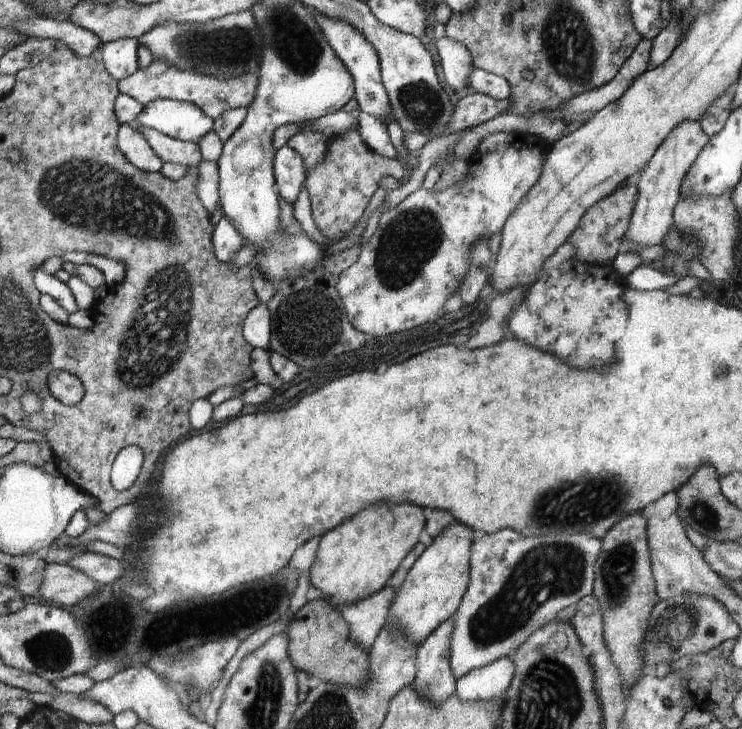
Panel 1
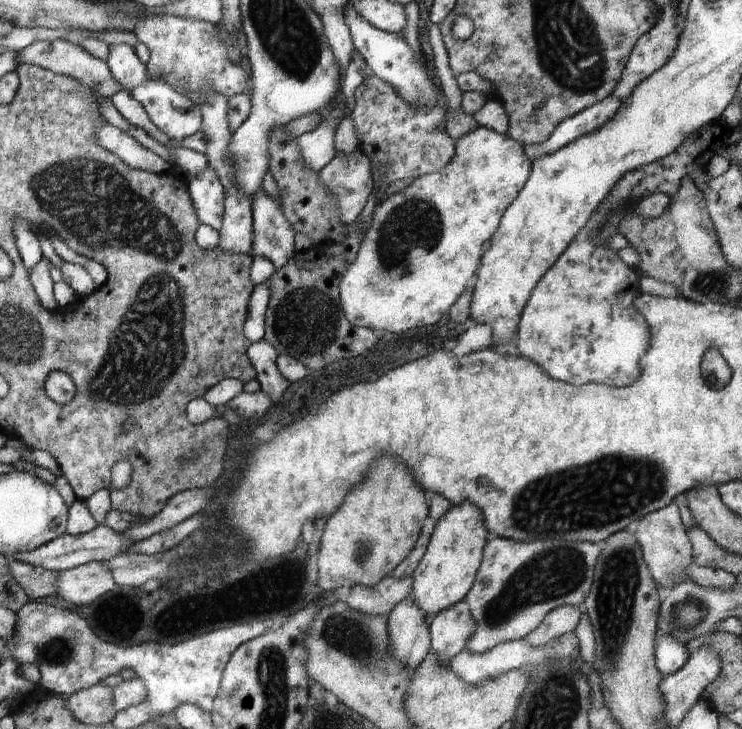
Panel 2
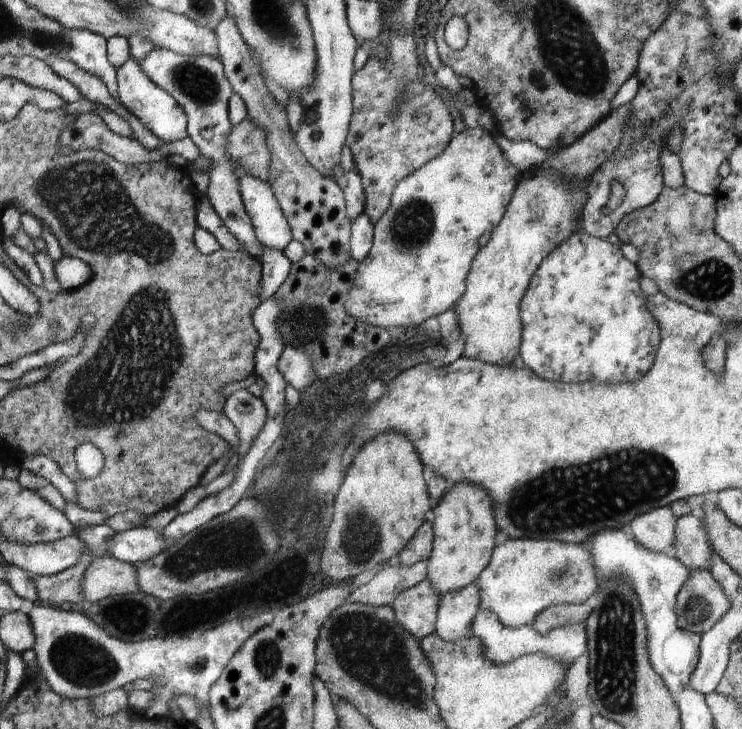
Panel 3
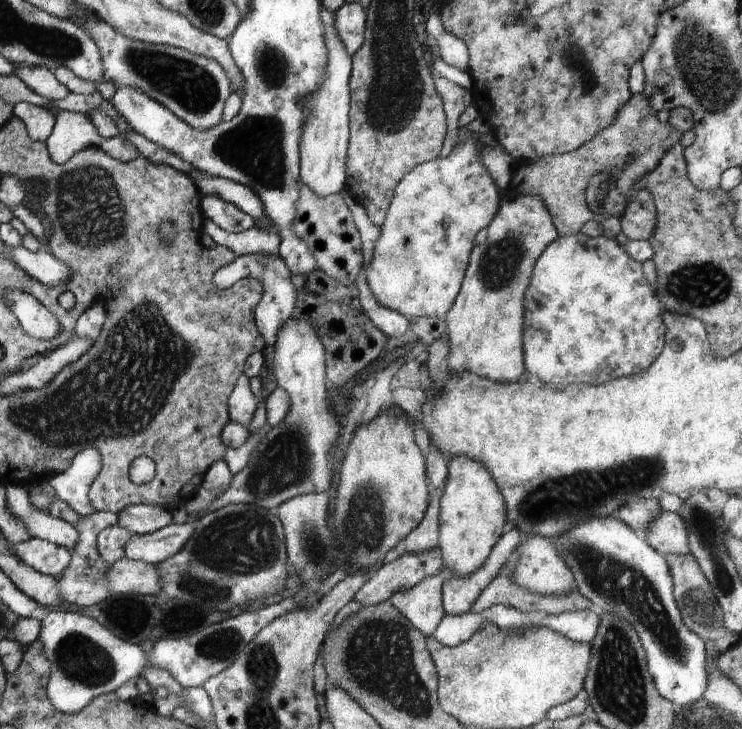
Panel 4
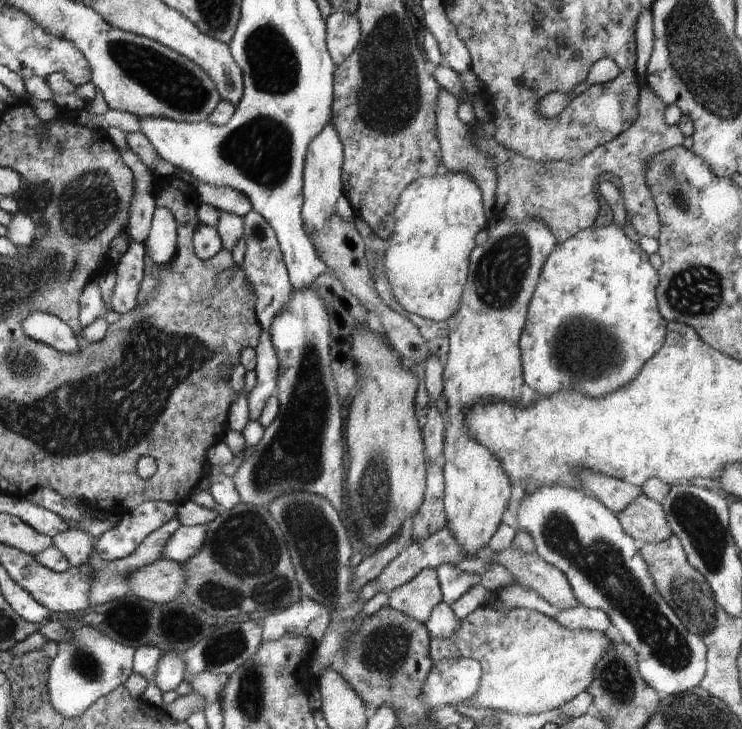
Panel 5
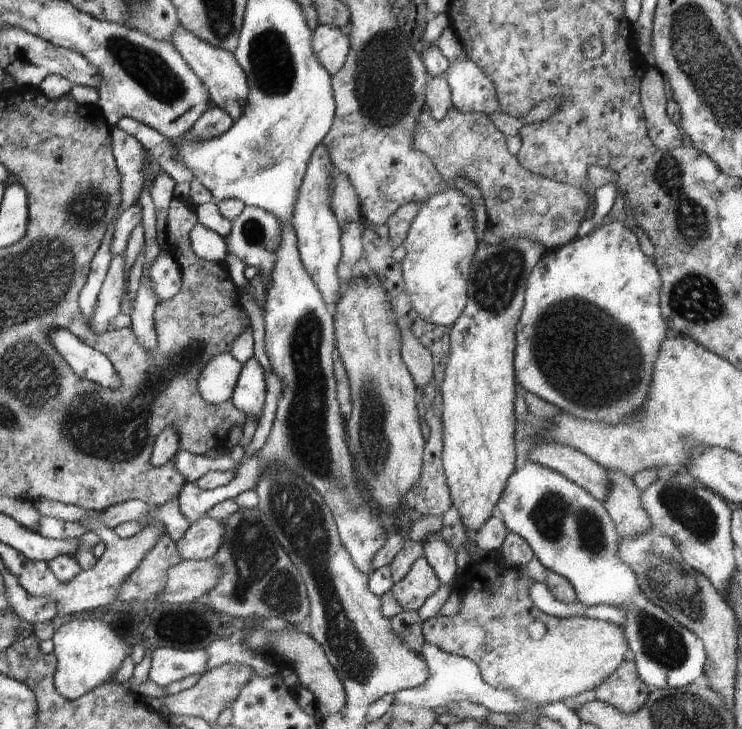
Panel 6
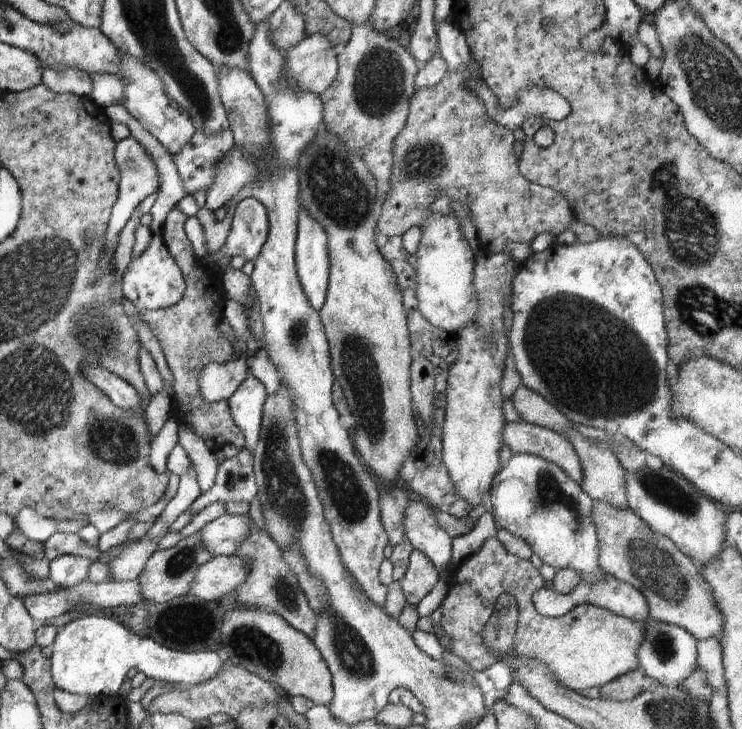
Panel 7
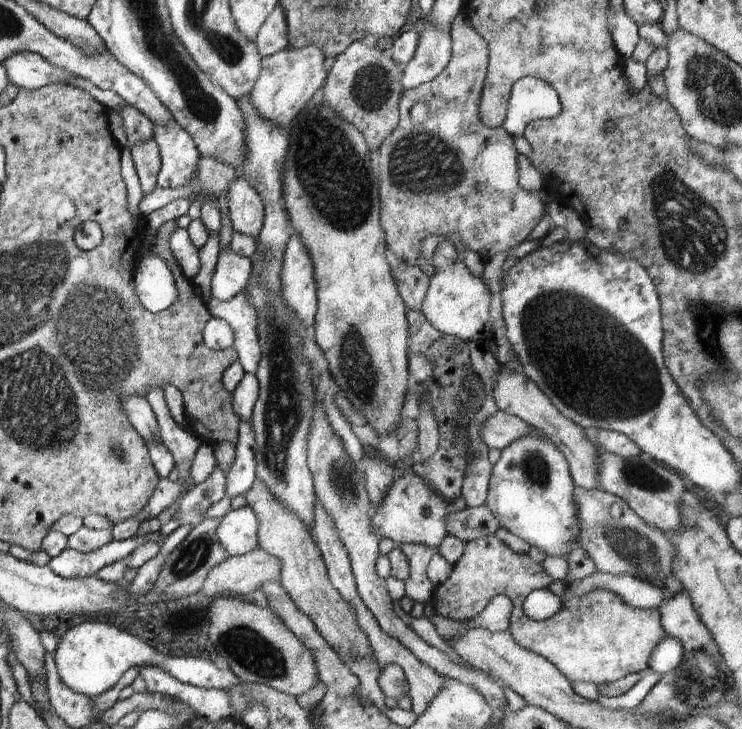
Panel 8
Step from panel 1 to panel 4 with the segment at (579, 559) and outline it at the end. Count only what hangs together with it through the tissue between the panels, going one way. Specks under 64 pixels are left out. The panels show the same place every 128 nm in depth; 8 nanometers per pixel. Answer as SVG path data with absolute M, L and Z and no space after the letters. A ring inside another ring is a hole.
M531 536L529 539L520 542L514 553L520 549L519 561L516 566L516 582L527 591L539 595L549 595L576 591L577 587L573 582L571 570L564 564L564 561L557 554L552 542L540 536Z

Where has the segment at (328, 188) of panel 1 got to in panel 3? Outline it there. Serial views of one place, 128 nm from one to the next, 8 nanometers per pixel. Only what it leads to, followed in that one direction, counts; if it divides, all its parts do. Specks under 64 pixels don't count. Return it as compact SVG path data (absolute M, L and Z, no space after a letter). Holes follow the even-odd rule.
M338 166L333 170L331 178L342 189L347 217L353 222L359 214L364 213L365 194L362 177L355 168L345 172Z

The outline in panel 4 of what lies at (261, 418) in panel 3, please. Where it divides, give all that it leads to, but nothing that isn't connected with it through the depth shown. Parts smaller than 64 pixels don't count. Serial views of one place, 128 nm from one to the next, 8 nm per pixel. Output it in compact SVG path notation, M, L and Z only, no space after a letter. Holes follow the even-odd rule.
M243 372L235 382L227 402L230 420L248 428L254 412L259 407L257 404L258 400L250 389L249 376Z

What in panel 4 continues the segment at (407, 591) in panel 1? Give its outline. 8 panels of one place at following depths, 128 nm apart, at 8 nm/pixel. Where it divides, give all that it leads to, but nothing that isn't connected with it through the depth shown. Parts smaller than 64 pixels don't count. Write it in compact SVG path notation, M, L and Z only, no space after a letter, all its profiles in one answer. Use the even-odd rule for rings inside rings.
M462 455L452 457L447 463L448 476L439 502L438 548L444 569L450 569L452 577L463 577L485 563L492 547L503 535L502 526L507 522L506 505L491 472L483 464Z

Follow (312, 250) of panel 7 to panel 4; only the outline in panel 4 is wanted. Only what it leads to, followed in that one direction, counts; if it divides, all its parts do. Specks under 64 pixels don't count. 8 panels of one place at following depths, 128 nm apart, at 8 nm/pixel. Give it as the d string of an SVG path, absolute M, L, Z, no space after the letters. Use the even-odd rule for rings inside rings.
M321 9L320 13L324 40L327 48L327 67L325 79L305 101L309 110L303 124L303 131L299 142L300 153L300 178L299 180L312 189L314 194L321 197L340 194L345 188L346 161L349 147L349 114L350 114L350 87L352 59L346 52L341 40L337 37L334 28L334 13Z

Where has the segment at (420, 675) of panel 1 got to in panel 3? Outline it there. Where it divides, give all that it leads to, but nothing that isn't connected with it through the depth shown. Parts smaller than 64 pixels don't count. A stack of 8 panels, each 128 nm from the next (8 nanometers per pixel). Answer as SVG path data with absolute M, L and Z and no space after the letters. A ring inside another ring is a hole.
M475 582L442 595L437 610L435 633L445 641L472 637L470 624L480 609L479 600Z

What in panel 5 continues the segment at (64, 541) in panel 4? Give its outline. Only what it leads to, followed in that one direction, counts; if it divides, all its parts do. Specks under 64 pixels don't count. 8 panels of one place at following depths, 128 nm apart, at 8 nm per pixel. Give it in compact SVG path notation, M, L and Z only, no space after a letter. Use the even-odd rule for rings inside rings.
M68 528L68 530L50 537L50 540L53 546L62 552L71 567L86 565L94 552L93 536L78 529L70 530Z

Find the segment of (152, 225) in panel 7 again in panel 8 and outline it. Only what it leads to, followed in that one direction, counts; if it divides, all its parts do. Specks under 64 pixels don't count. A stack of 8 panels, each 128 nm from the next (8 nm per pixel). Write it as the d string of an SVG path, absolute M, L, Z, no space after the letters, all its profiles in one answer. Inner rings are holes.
M150 139L145 143L134 145L131 155L137 170L143 195L152 194L157 186L157 176L161 167L160 151L156 141Z

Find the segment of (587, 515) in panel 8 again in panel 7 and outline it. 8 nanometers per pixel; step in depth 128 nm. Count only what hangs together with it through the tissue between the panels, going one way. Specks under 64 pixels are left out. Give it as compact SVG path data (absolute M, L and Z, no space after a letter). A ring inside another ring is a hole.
M593 499L591 520L597 532L598 566L601 566L606 575L615 576L642 592L649 606L650 618L685 628L698 641L716 639L719 642L724 624L722 613L714 602L711 586L704 580L703 574L690 556L683 553L666 535L655 533L628 507L614 508L607 502Z

